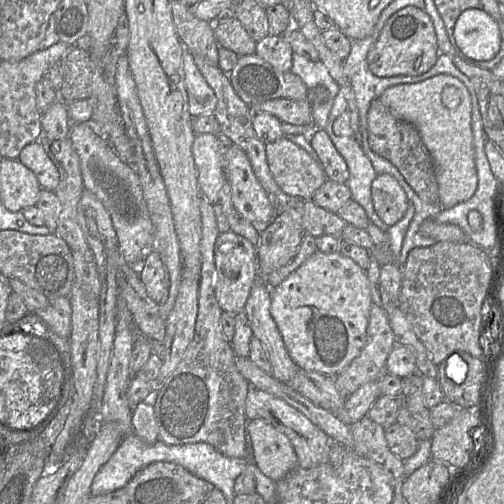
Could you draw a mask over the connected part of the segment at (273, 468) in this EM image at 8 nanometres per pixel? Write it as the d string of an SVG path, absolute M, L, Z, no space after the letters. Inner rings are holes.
M264 419L247 420L246 432L252 442L252 461L277 482L298 467L298 458L289 438Z

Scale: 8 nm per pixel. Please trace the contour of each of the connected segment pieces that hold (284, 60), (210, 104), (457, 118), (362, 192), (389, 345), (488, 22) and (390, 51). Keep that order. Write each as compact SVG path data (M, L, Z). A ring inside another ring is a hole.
M267 34L257 42L255 54L279 71L286 72L292 67L293 50L284 35Z
M184 49L182 54L182 62L192 118L213 113L217 106L217 97L195 64L192 53L187 49Z
M441 74L415 84L399 84L379 97L397 119L412 124L428 150L438 183L439 202L448 209L470 199L477 190L478 175L472 131L472 100L457 78Z
M339 90L329 114L328 124L324 129L337 151L346 161L349 169L349 177L346 183L351 190L352 199L364 208L370 222L386 232L389 226L380 219L378 214L374 213L371 195L371 184L378 175L377 172L355 137L337 136L334 133L334 121L345 109L346 99Z
M373 303L366 334L366 344L359 355L335 378L335 385L343 399L347 399L362 385L379 381L386 372L386 361L395 345L394 334L384 310Z
M479 9L464 11L458 18L454 38L467 62L487 62L500 50L500 31L497 23Z
M407 6L386 22L377 42L370 49L367 64L377 77L420 76L437 62L439 48L433 22L425 10Z

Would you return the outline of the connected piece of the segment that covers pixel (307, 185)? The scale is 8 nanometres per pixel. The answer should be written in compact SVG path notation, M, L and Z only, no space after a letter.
M285 135L266 144L266 157L276 183L291 197L312 199L327 181L320 162Z

